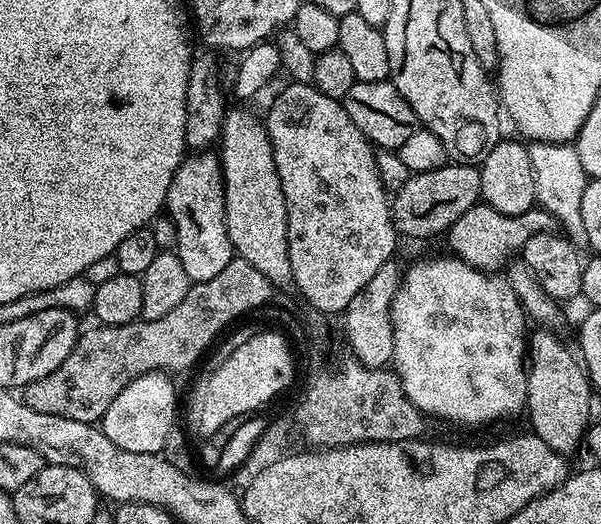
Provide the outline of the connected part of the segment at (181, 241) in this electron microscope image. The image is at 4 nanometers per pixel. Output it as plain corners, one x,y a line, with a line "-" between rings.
202,151
183,160
168,187
164,206
168,217
175,223
178,258
184,263
184,271
188,271
192,283
220,275
220,271
224,271
236,256
226,226
222,162
211,153

